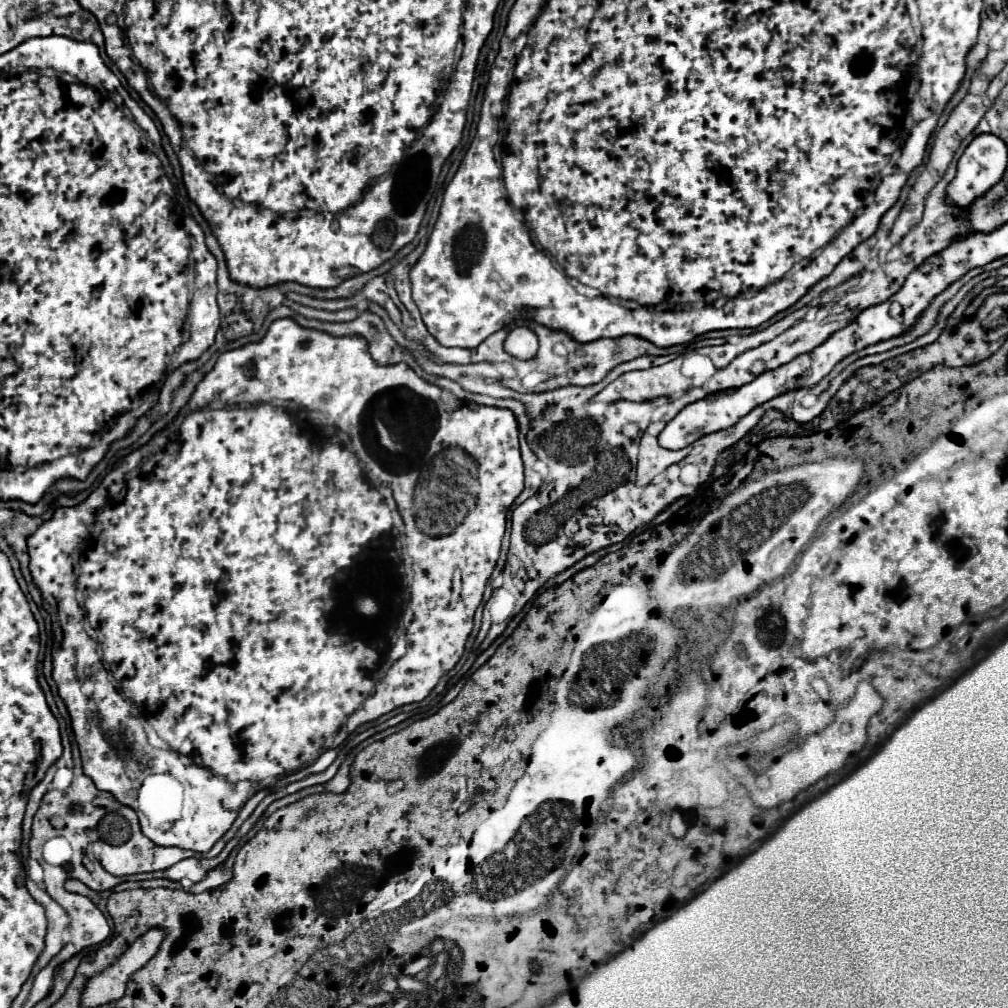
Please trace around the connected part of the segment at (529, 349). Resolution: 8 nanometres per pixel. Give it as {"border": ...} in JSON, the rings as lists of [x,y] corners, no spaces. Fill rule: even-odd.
{"border":[[[525,325],[511,329],[507,333],[505,343],[503,343],[503,349],[509,355],[517,357],[517,359],[531,359],[531,357],[535,357],[537,347],[539,347],[537,345],[537,335],[529,327],[525,327]]]}

